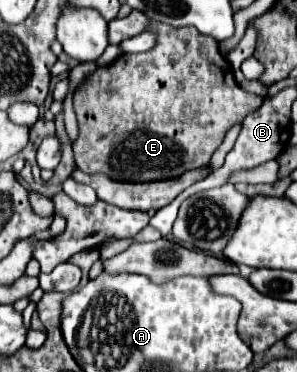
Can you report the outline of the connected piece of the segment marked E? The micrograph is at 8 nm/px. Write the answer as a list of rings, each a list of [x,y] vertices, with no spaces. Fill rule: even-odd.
[[[150,21],[150,25],[146,27],[146,31],[152,31],[156,33],[156,45],[150,49],[150,51],[144,51],[144,53],[126,53],[126,55],[120,55],[112,65],[104,67],[104,69],[98,69],[94,71],[86,85],[74,93],[74,113],[78,117],[78,127],[80,127],[80,135],[78,135],[78,141],[74,143],[74,157],[76,157],[76,167],[108,167],[108,175],[116,181],[126,181],[126,183],[146,183],[146,181],[162,181],[162,179],[172,179],[172,177],[178,177],[190,169],[200,169],[202,165],[206,165],[212,157],[212,153],[220,147],[220,143],[224,141],[224,135],[226,131],[232,127],[232,125],[238,125],[248,113],[256,111],[256,107],[260,107],[262,103],[262,97],[258,95],[252,95],[252,93],[246,93],[234,79],[232,71],[228,69],[230,63],[226,61],[226,57],[216,51],[218,43],[212,39],[212,37],[206,37],[202,33],[198,33],[194,27],[182,27],[182,29],[176,29],[176,27],[168,27],[166,23],[156,23],[156,21]]]

